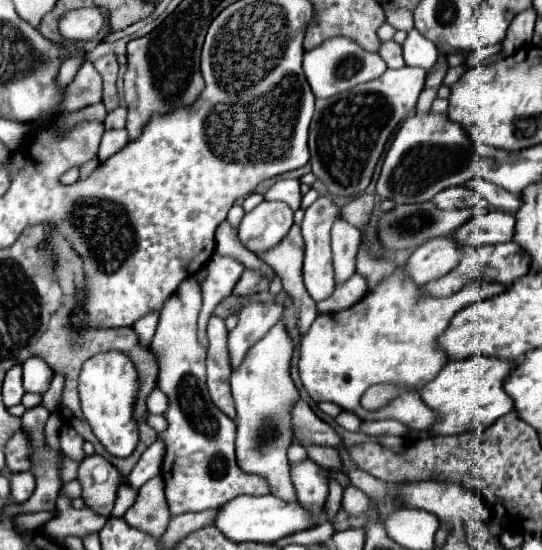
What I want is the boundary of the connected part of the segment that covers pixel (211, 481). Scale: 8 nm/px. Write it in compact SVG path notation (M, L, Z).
M194 276L182 280L180 288L164 302L158 330L152 340L152 352L158 358L158 388L166 392L170 406L166 412L168 430L160 434L166 442L162 478L166 482L166 500L170 512L202 512L226 504L234 496L260 496L270 493L264 476L240 472L234 454L234 420L222 414L210 400L206 388L206 352L196 340L196 320L202 308L202 286Z

